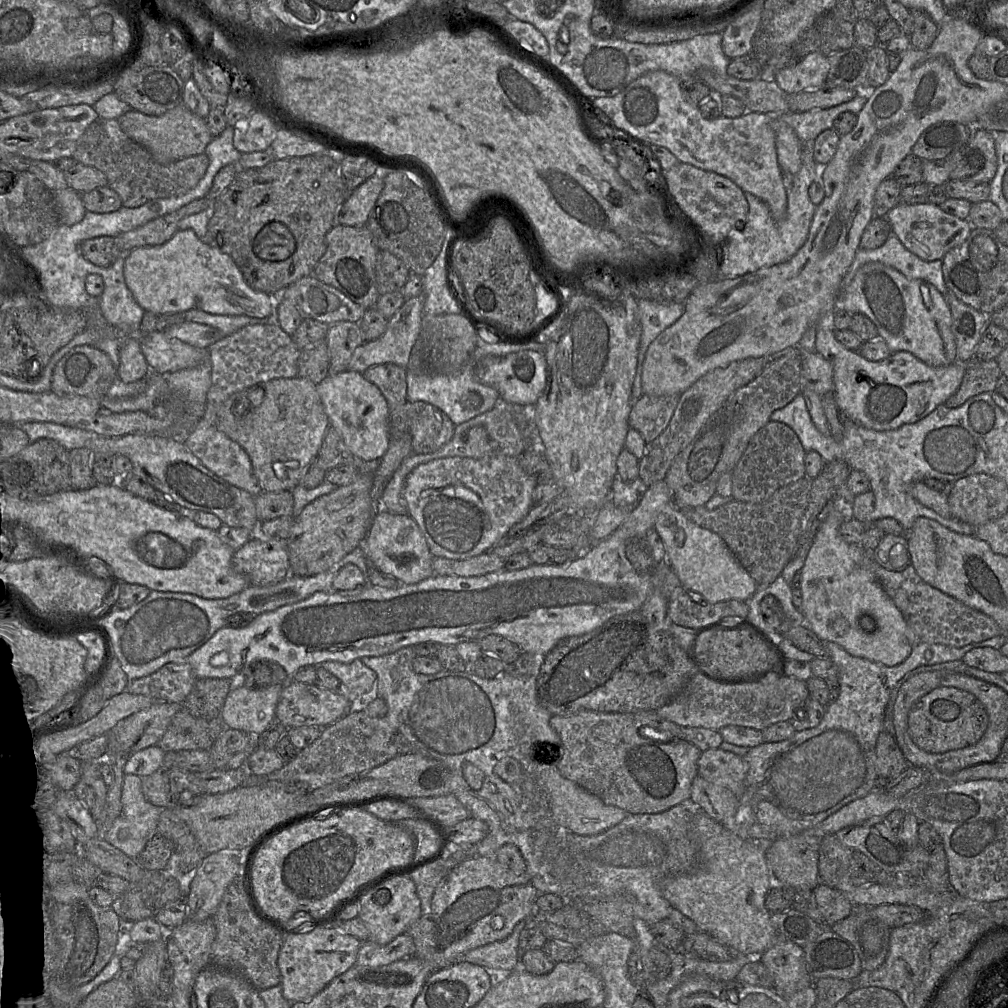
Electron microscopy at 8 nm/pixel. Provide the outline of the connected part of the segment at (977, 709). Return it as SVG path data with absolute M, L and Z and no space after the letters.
M937 687L920 698L908 715L913 742L929 753L945 753L976 744L989 724L984 705L971 693L953 687Z

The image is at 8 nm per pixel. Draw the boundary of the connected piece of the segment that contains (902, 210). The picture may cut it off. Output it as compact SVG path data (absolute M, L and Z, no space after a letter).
M900 202L885 216L891 232L912 253L926 261L942 259L952 248L963 243L975 228L968 219L948 214L933 203L906 204Z

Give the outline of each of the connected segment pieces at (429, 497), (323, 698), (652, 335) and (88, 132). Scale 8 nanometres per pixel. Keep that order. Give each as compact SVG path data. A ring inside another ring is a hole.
M448 457L417 466L407 477L404 497L407 502L407 514L417 523L432 556L462 560L489 552L516 523L526 517L532 506L532 494L536 486L535 480L520 466L518 457ZM473 494L482 497L482 502L475 503Z
M290 679L286 684L283 684L276 706L275 721L280 722L288 729L301 726L325 728L337 722L349 711L351 711L351 698L345 691L334 692L316 684L307 684Z
M638 299L641 338L637 356L636 374L632 397L637 400L642 392L642 368L645 354L651 342L666 328L674 324L684 313L684 303L659 303L650 299Z
M100 117L86 128L78 140L73 158L76 162L103 172L107 177L108 186L120 196L123 206L128 208L136 208L155 199L187 193L204 177L210 164L205 152L170 164L160 164L145 147L122 130L117 119Z

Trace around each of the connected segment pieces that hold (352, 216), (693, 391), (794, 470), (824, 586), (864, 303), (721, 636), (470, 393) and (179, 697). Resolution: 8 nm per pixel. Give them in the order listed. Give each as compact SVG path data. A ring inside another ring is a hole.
M373 175L351 191L348 199L339 207L339 224L364 227L383 187L384 180Z
M790 346L770 355L746 358L735 361L725 367L716 368L700 379L678 396L677 406L673 416L665 430L654 440L646 443L645 452L639 459L639 478L650 487L654 483L664 479L669 467L677 455L694 439L709 417L718 410L724 402L740 387L756 378L761 371L770 363L798 346Z
M770 420L750 440L732 471L732 499L759 503L778 489L805 477L806 451L797 434L786 424Z
M830 501L822 511L822 520L800 570L801 611L806 624L821 641L835 642L853 656L889 667L896 666L911 654L907 623L869 568L870 552L865 552L861 545L847 543L841 537L839 528L846 519L844 509ZM862 615L875 619L873 631L862 628Z
M868 262L856 272L842 294L840 305L850 313L862 313L876 326L891 352L907 351L933 367L948 366L956 359L952 315L941 292L922 279L909 279L881 262Z
M716 628L697 634L690 654L698 670L712 677L753 678L780 671L784 660L751 628Z
M475 361L456 374L415 374L407 371L407 400L423 401L443 411L455 426L493 409L499 402L498 391L480 383L476 378Z
M170 662L148 676L128 679L125 691L147 696L153 700L183 704L195 681L196 676L189 663Z

